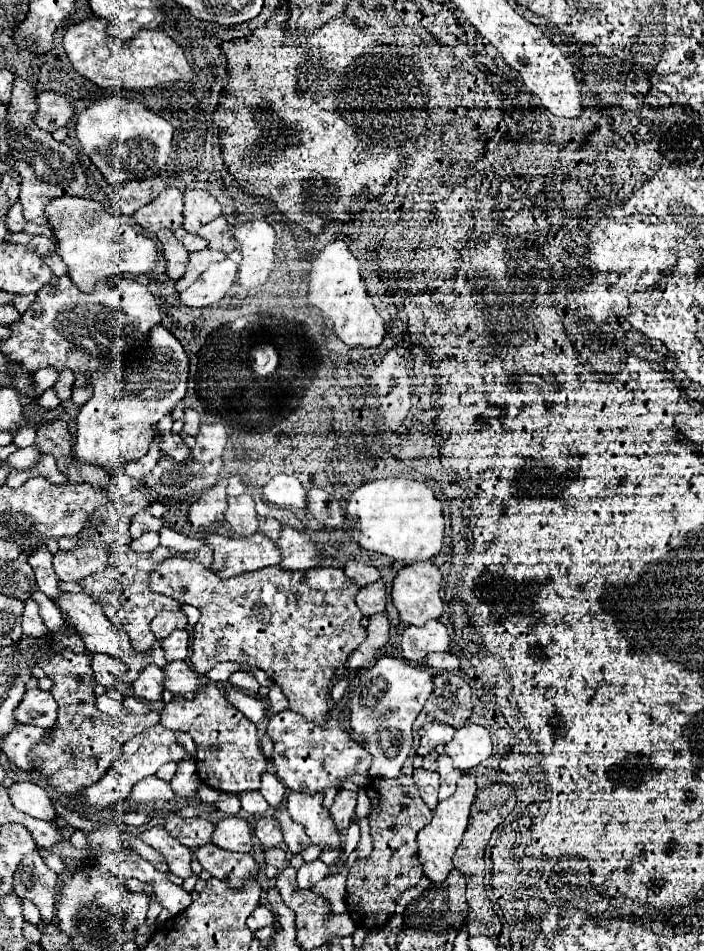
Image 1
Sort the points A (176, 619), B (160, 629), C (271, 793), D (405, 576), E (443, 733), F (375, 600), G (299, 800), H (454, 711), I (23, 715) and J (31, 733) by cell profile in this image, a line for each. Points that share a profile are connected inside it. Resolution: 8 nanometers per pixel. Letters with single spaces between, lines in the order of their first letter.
A B
C
D
E
F
G
H
I
J

